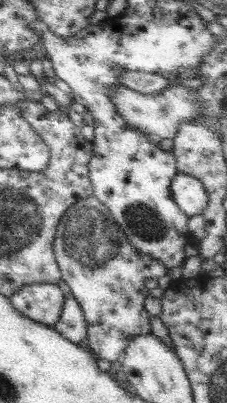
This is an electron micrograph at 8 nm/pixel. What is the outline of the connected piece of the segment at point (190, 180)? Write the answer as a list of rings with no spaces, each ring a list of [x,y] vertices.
[[[179,172],[173,179],[171,190],[173,200],[189,218],[194,215],[203,216],[209,207],[207,191],[196,177]]]

